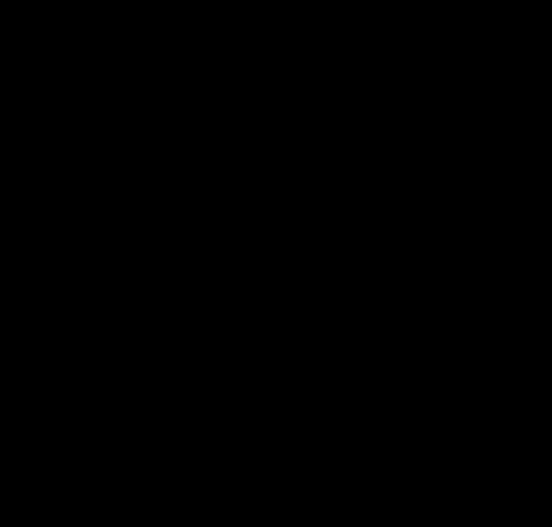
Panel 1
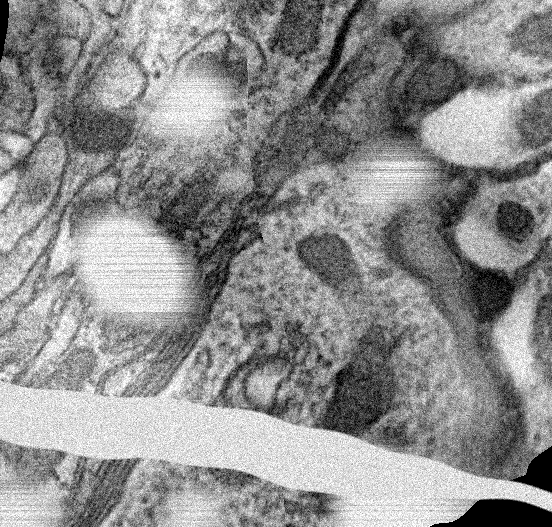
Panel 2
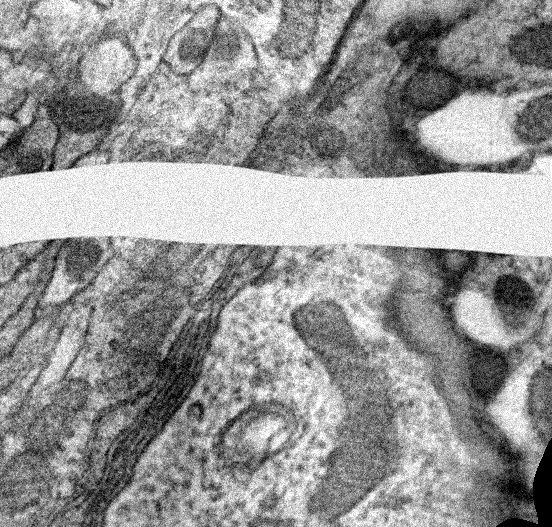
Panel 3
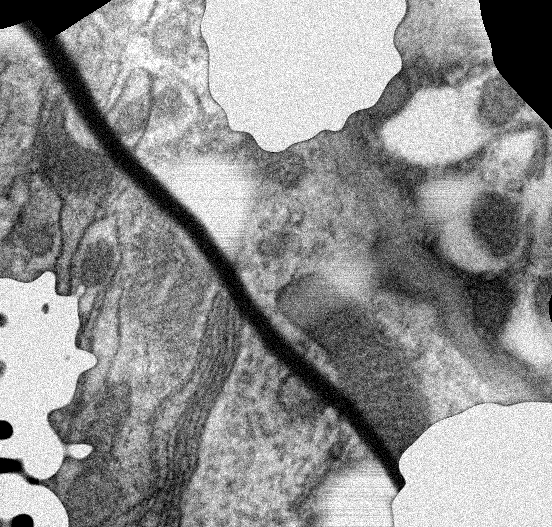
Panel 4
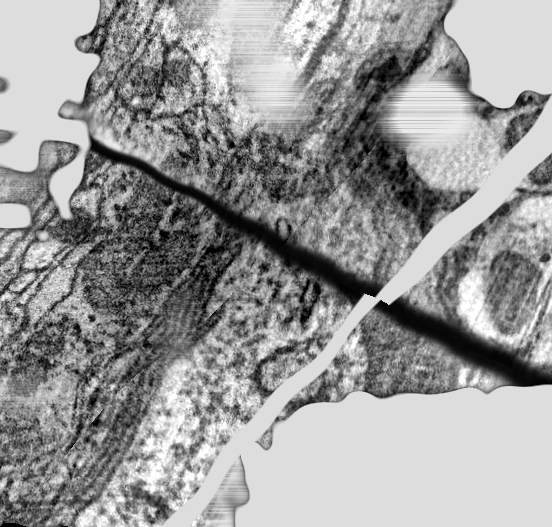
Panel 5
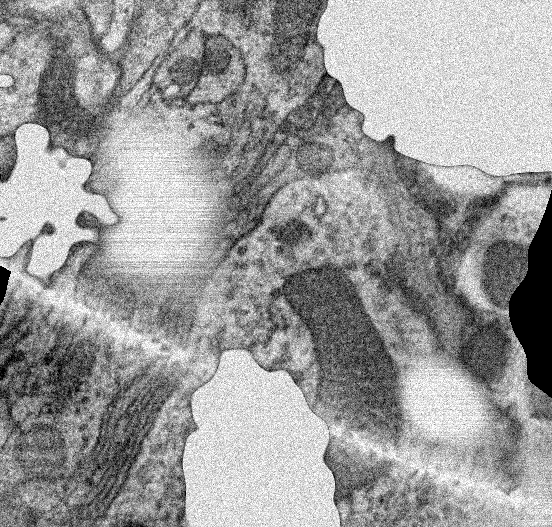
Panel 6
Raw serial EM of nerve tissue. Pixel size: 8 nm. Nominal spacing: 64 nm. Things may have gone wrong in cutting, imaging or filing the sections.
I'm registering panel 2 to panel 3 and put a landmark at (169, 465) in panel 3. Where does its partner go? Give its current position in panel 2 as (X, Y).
(162, 472)

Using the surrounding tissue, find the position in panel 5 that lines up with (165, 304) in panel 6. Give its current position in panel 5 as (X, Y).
(170, 299)

